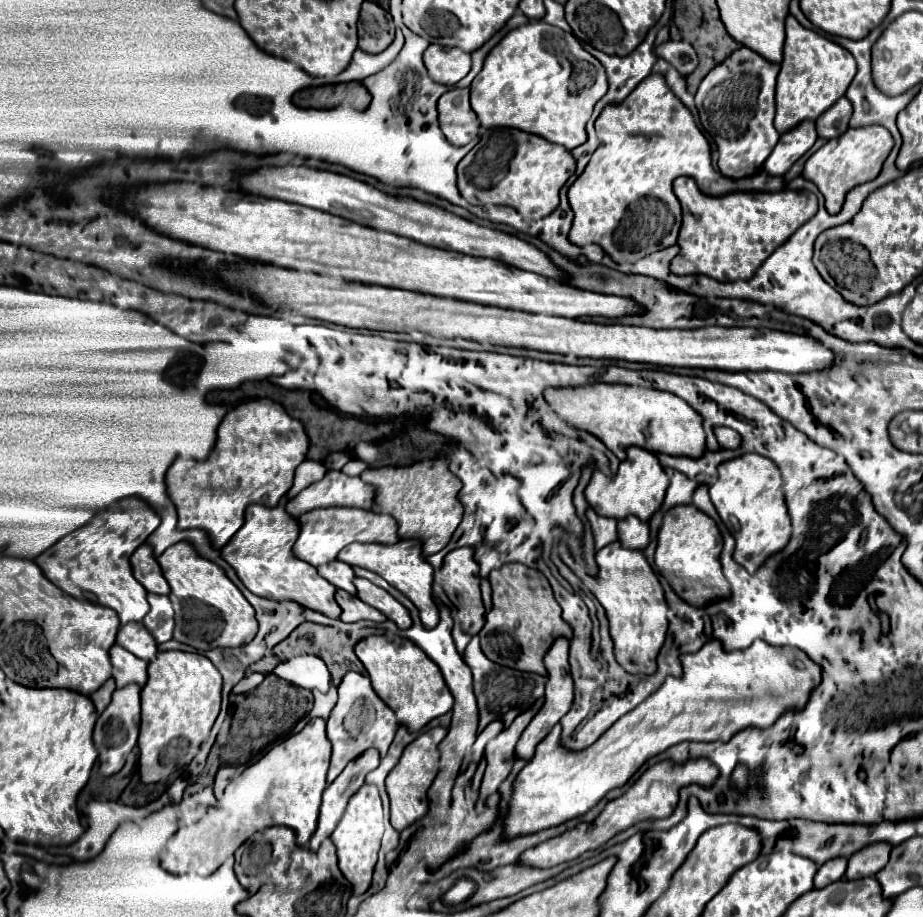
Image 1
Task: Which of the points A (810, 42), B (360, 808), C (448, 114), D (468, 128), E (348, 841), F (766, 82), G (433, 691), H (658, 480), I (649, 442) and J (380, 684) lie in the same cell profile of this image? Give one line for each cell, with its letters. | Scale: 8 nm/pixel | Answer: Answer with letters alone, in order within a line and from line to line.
A
B E
C D
F
G J
H
I

